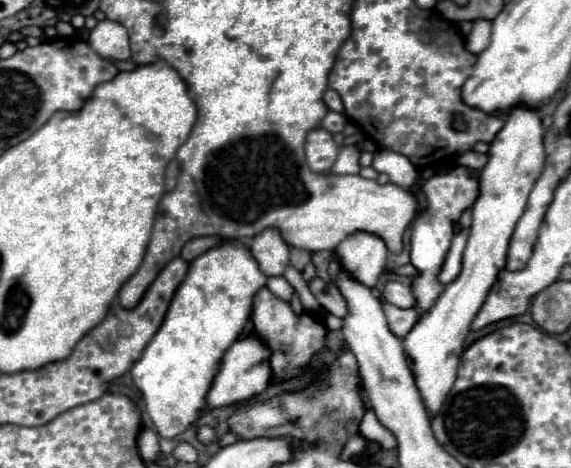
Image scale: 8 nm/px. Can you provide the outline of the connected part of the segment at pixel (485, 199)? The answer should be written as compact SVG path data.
M517 105L507 111L505 125L489 145L489 161L481 171L477 171L479 195L473 203L473 223L463 253L463 269L455 281L445 285L433 307L425 311L413 329L403 337L407 361L411 363L417 389L431 417L439 413L447 393L455 383L459 357L463 353L465 337L471 329L471 321L481 309L499 271L505 267L507 247L517 227L517 219L521 219L527 207L529 191L533 191L533 183L537 183L545 167L543 139L545 129L539 109Z

